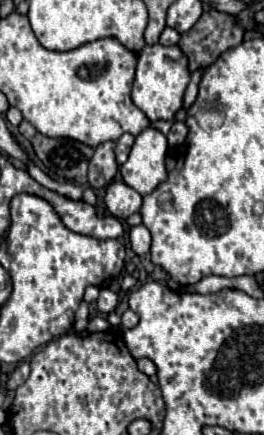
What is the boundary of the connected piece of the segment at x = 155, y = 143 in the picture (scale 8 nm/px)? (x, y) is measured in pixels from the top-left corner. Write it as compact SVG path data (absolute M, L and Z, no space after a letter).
M152 127L144 129L134 141L128 161L120 167L124 183L136 189L140 195L148 195L150 191L154 191L158 183L164 183L168 179L168 171L164 165L166 151L166 137Z

